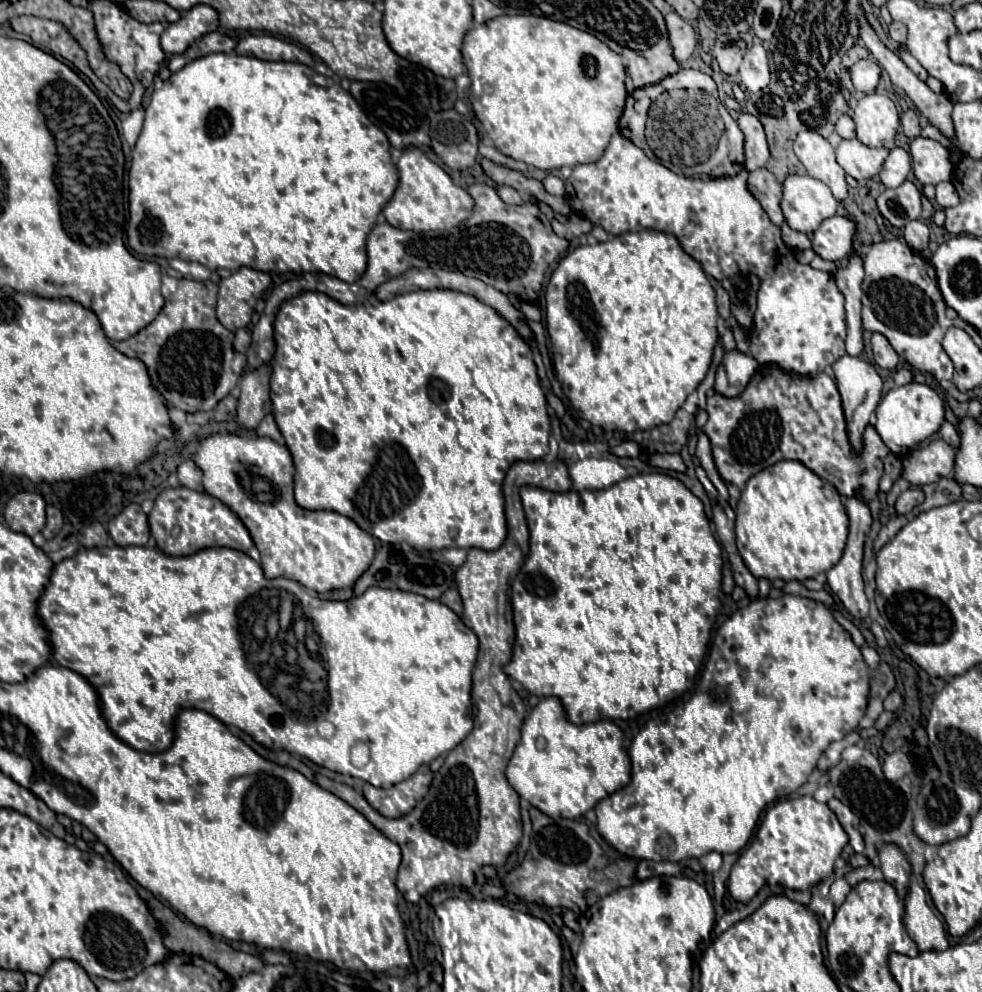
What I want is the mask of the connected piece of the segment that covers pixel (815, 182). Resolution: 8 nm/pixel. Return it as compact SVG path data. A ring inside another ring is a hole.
M793 175L793 177L787 177L785 183L783 183L783 201L781 201L781 209L783 209L783 215L789 223L791 229L795 231L801 231L801 233L813 233L827 217L833 217L839 209L839 203L837 199L833 197L831 189L819 181L819 179L813 179L809 175Z

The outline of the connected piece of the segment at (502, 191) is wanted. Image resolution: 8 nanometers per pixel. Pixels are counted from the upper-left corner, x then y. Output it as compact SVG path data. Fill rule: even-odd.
M499 185L499 187L497 187L497 193L499 193L499 197L501 197L505 203L511 203L511 205L517 205L517 203L523 201L523 195L517 193L517 191L515 191L513 187L509 187L509 185Z

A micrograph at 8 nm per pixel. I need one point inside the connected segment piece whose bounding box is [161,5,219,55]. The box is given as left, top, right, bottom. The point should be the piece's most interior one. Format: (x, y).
(202, 19)

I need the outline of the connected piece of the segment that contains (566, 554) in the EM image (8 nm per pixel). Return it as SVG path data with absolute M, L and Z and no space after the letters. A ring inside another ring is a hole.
M661 471L650 473L637 473L635 477L627 477L609 489L599 491L567 491L567 493L553 493L539 487L523 487L521 501L531 533L531 547L525 565L521 567L519 575L513 581L511 589L511 603L515 615L515 647L513 657L505 665L505 673L517 679L529 693L537 697L559 697L567 711L567 717L575 723L593 723L599 719L633 719L645 711L651 711L667 699L675 699L689 687L689 677L699 671L703 663L711 627L719 609L719 593L721 593L721 547L715 541L709 521L703 511L703 503L675 477L663 475ZM549 647L561 647L559 659L549 661Z

